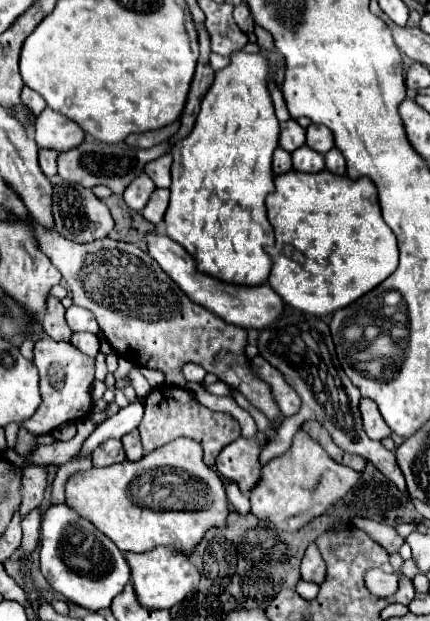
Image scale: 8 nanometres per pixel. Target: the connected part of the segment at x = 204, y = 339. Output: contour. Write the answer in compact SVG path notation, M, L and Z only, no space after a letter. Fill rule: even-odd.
M32 221L32 227L38 249L58 267L70 285L74 305L94 313L100 331L118 355L128 357L136 365L164 373L164 383L181 388L187 383L182 378L182 367L186 363L202 365L208 373L218 375L224 383L242 391L268 419L274 421L280 417L270 387L246 367L246 331L226 323L198 303L192 303L148 253L136 245L108 237L78 245L58 235L54 229L42 227L38 221Z

